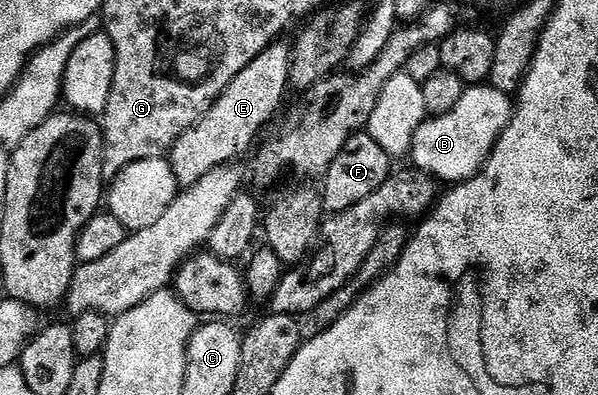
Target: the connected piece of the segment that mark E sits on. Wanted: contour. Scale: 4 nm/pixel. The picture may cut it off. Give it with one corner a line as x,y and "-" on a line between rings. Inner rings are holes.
275,41
263,54
258,54
232,79
204,118
177,139
170,160
181,188
194,186
201,177
235,162
234,159
255,146
256,135
279,111
290,89
292,47
289,42
282,42
286,41

